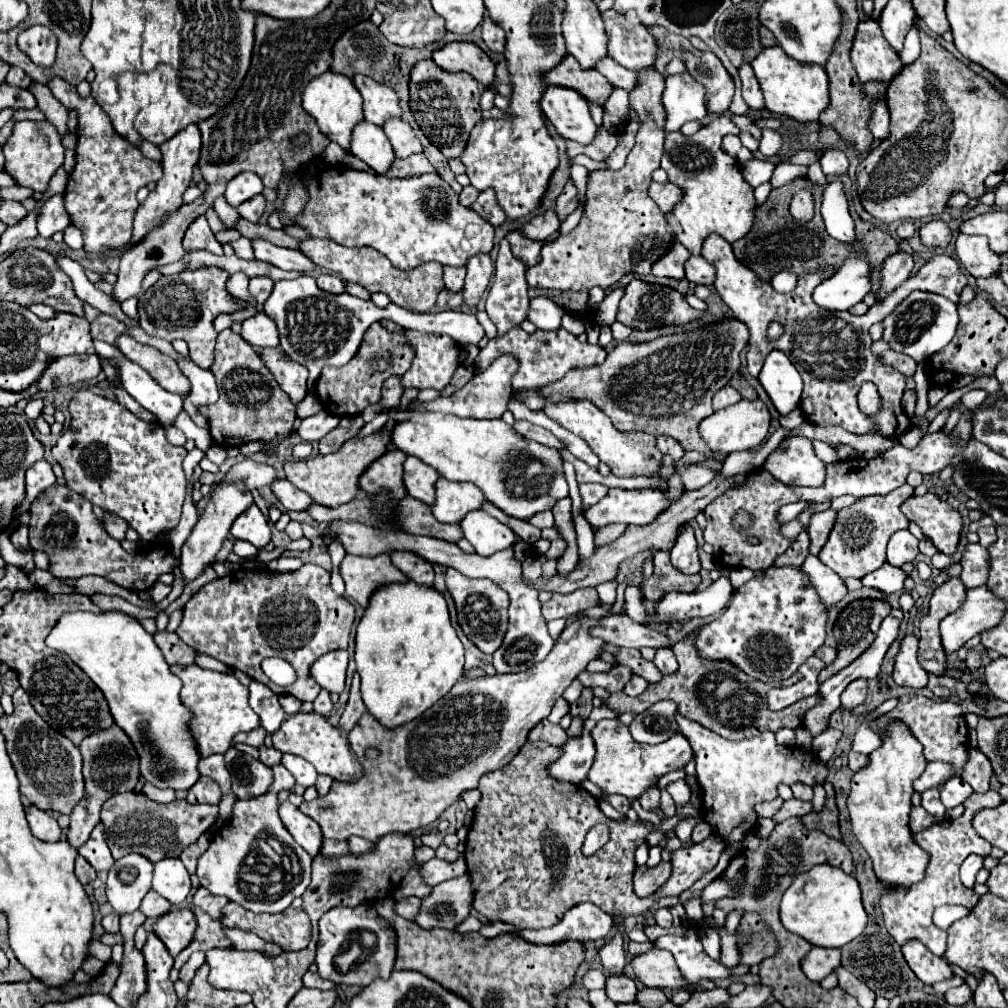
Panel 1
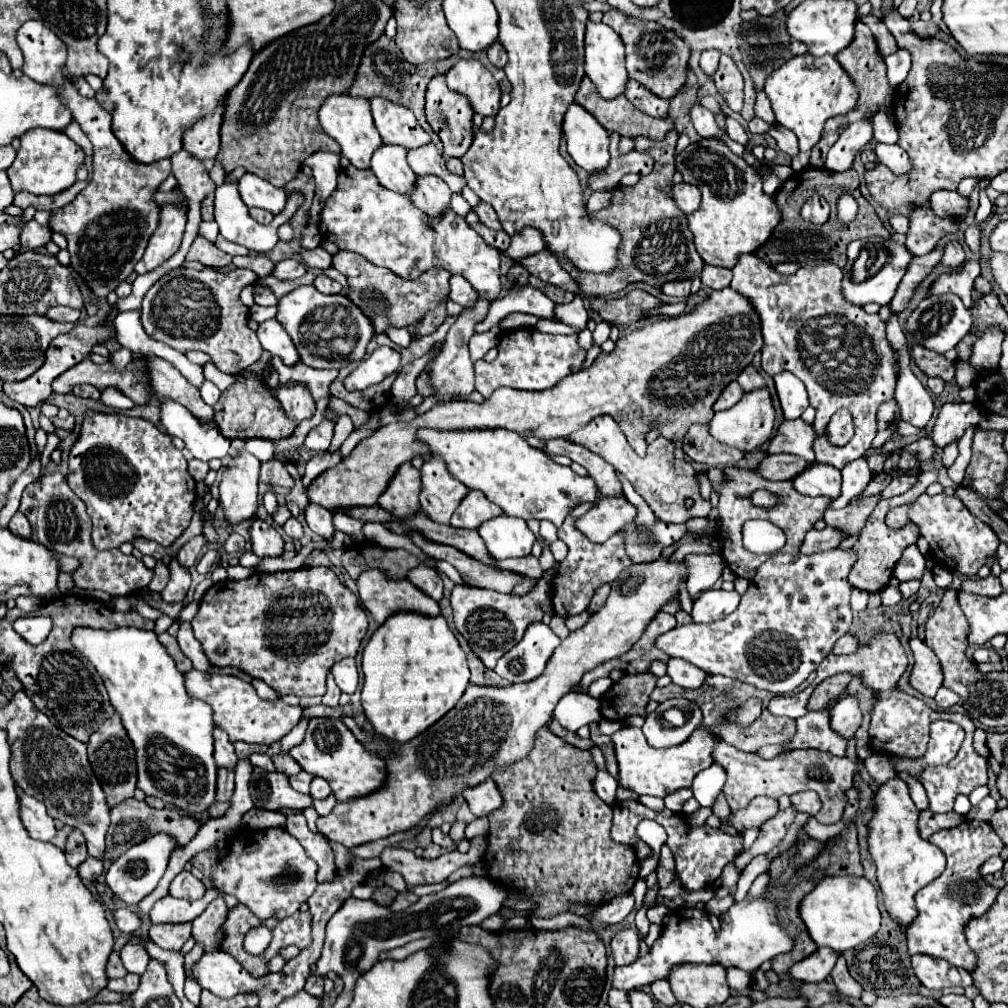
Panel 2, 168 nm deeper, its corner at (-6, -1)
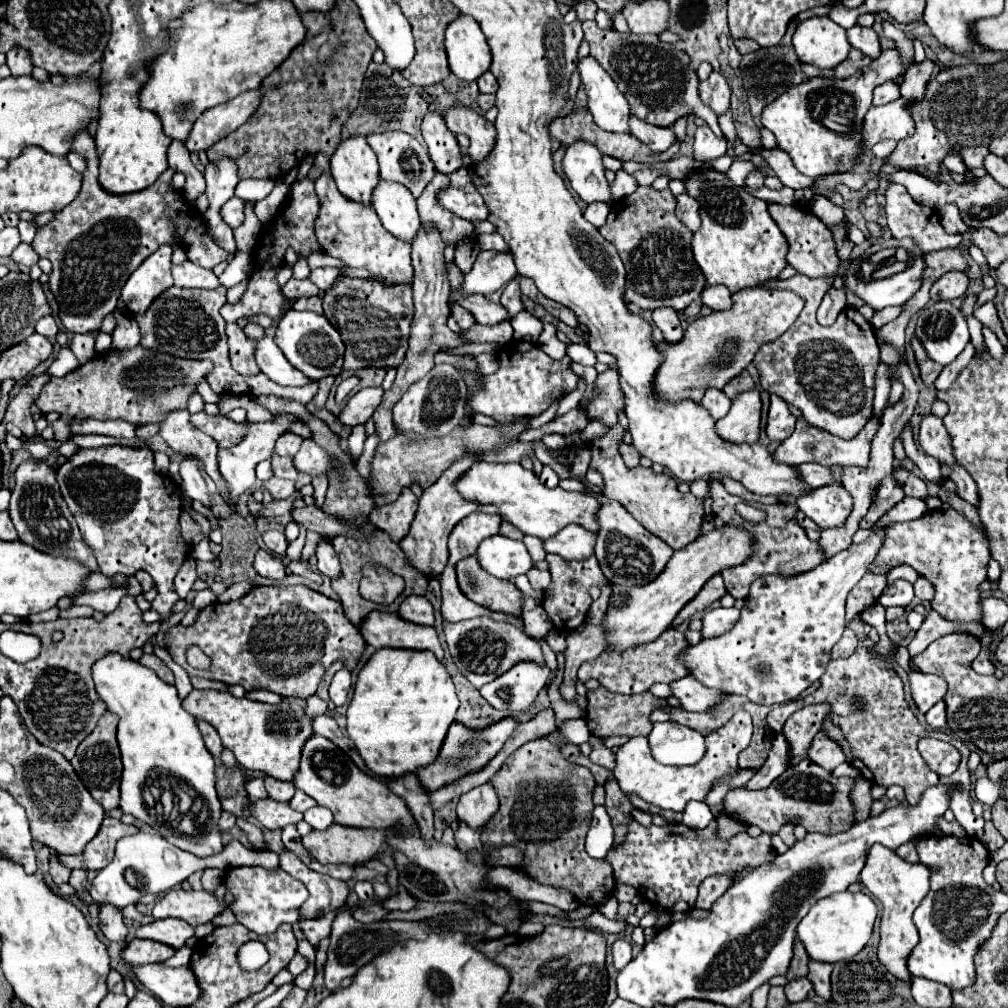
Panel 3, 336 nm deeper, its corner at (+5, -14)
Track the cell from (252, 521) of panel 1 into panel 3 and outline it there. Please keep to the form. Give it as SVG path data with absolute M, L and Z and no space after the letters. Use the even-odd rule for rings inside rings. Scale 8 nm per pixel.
M260 550L260 552L256 554L254 568L256 568L256 572L258 572L260 576L270 578L270 580L276 580L276 582L280 582L280 580L286 578L286 570L284 570L286 566L282 564L282 560L280 560L278 556L272 556L272 554L266 552L266 550Z

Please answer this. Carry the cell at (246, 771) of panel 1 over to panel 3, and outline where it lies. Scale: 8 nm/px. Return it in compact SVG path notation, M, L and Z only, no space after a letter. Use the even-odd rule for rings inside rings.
M270 798L260 800L256 804L250 804L250 812L268 830L284 828L288 824L298 824L302 820L300 812L292 810L284 802L276 802L276 800L270 800Z

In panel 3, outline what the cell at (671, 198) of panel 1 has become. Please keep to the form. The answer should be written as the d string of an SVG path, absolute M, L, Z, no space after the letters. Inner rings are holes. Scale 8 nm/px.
M680 194L676 196L678 206L676 206L676 216L678 220L688 226L692 232L696 232L700 228L700 216L698 216L698 202L688 196L688 194Z

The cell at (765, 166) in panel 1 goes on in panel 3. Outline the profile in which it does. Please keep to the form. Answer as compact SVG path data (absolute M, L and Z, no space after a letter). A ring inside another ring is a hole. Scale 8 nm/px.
M708 126L696 128L696 136L694 136L694 158L700 162L708 162L712 158L724 156L726 154L726 138L716 136Z

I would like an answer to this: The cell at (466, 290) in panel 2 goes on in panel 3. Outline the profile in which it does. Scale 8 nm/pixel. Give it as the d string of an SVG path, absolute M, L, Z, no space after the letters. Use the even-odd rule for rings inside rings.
M452 304L452 316L454 316L454 320L458 322L458 326L460 326L462 330L470 330L470 328L476 324L474 316L472 316L466 308L462 308L462 306L458 306L458 304Z

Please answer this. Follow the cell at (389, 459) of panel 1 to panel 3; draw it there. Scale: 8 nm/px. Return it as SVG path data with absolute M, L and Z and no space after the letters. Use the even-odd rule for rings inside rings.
M408 488L398 496L396 502L376 506L372 510L372 524L376 528L388 532L394 542L400 542L410 530L410 524L414 520L416 508L418 508L418 498Z

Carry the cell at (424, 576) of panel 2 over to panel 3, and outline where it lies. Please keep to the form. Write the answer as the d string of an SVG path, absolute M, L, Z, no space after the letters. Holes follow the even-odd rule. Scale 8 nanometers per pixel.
M424 596L406 598L398 610L398 616L412 624L434 626L434 610L432 610L432 604Z

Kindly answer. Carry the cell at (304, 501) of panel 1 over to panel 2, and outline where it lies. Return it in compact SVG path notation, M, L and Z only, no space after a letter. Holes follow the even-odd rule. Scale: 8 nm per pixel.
M309 503L305 507L305 521L317 535L321 535L325 539L329 539L335 531L335 527L331 523L331 513L325 507L319 507L315 503Z

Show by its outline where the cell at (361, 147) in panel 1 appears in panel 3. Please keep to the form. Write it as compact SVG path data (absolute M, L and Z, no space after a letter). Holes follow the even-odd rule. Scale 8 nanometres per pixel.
M380 180L372 206L382 226L396 238L412 244L420 230L420 218L416 212L416 200L402 184Z

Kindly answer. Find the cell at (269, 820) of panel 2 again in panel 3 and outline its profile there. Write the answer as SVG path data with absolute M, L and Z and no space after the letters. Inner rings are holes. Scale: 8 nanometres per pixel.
M136 832L132 836L124 836L116 844L114 860L96 874L88 892L90 892L92 900L98 904L110 902L110 904L116 904L118 908L124 908L128 904L136 904L142 894L160 894L160 892L172 890L174 886L182 884L196 870L204 870L207 867L226 870L238 866L261 866L273 870L279 867L279 857L268 851L249 851L240 842L230 842L220 853L206 858L198 858L192 856L190 852L184 852L184 850L172 846L158 834Z

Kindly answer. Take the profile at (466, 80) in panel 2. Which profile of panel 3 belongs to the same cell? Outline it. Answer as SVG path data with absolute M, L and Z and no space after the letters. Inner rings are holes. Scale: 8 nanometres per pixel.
M452 108L452 112L448 112L444 120L448 130L452 130L454 134L466 134L470 138L470 146L466 150L470 166L478 166L480 162L484 162L484 158L496 144L494 124L488 122L482 114L476 114L474 110L468 112L466 108Z

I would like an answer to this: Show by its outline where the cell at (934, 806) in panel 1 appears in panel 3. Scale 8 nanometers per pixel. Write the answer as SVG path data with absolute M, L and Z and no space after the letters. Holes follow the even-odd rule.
M858 646L850 658L828 662L826 674L820 678L820 688L814 694L774 708L766 718L768 726L780 734L784 722L796 710L808 706L808 704L824 704L824 702L834 712L834 724L840 726L844 738L848 740L852 756L856 760L860 760L872 772L874 784L882 784L886 788L892 784L902 786L906 800L910 804L916 804L916 800L920 800L922 792L926 788L930 788L932 784L962 784L964 792L954 794L954 800L949 809L954 812L955 819L966 828L968 836L976 836L976 840L980 840L980 836L984 834L984 818L976 818L972 814L972 806L970 806L970 772L967 767L970 752L960 740L954 740L952 736L938 732L938 730L926 730L918 722L918 718L912 714L908 702L904 700L902 680L898 678L896 672L888 670L882 660L874 658L868 652L868 648ZM924 736L950 742L962 754L962 762L956 772L950 776L941 777L936 772L932 772L930 768L926 768L926 762L922 760L922 756L916 748L918 740Z

